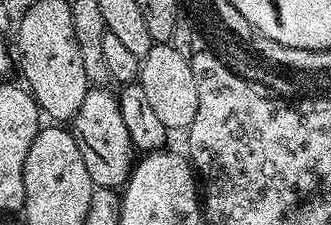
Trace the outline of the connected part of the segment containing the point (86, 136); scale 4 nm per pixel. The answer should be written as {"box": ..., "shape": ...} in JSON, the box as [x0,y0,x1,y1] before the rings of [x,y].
{"box":[72,88,136,188],"shape":[[[106,88],[87,89],[80,108],[74,113],[72,133],[78,142],[80,156],[84,156],[88,176],[95,186],[118,188],[130,176],[136,151],[128,136],[128,128],[124,128],[124,116],[120,116],[117,97],[108,91]]]}

